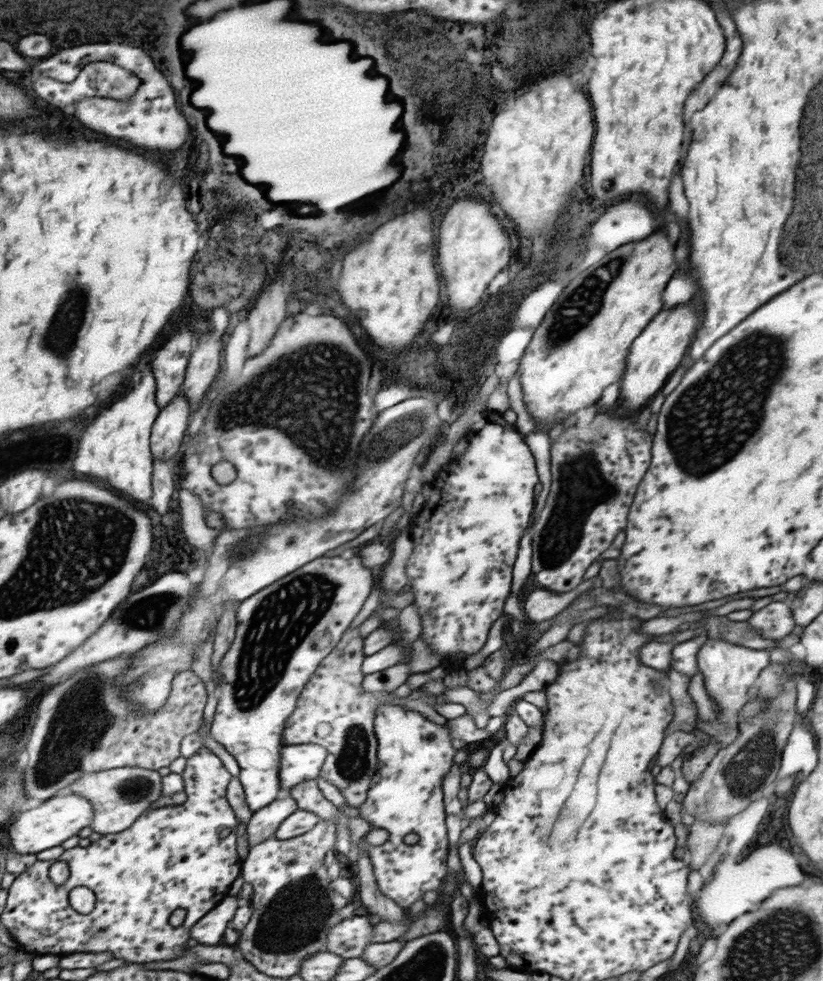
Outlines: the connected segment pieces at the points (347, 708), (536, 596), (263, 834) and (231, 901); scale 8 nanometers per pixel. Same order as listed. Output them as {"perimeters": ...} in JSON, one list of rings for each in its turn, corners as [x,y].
{"perimeters":[[[[358,628],[344,634],[332,654],[321,662],[315,676],[305,685],[297,703],[296,712],[289,717],[285,726],[286,745],[319,744],[329,750],[322,778],[339,788],[346,804],[357,808],[367,800],[371,777],[376,771],[376,739],[372,731],[375,710],[383,704],[403,706],[405,710],[417,711],[427,720],[446,724],[446,719],[435,711],[435,695],[422,690],[412,691],[404,698],[395,697],[386,691],[364,692],[361,689],[363,673],[361,666],[365,655],[364,639],[359,636]]],[[[593,576],[581,582],[577,589],[569,590],[567,593],[553,593],[535,585],[532,592],[524,596],[521,602],[522,610],[533,624],[553,619],[561,611],[567,609],[575,598],[590,589],[596,580],[597,576]]],[[[283,794],[271,805],[254,811],[247,826],[248,846],[257,846],[271,837],[275,837],[280,826],[297,812],[299,808],[296,798]]],[[[229,894],[221,904],[217,905],[211,913],[192,928],[192,944],[203,943],[211,946],[222,944],[225,930],[232,924],[237,910],[239,910],[239,897]]]]}

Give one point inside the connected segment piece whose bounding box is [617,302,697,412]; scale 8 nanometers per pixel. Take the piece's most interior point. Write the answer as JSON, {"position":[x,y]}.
{"position":[657,350]}

